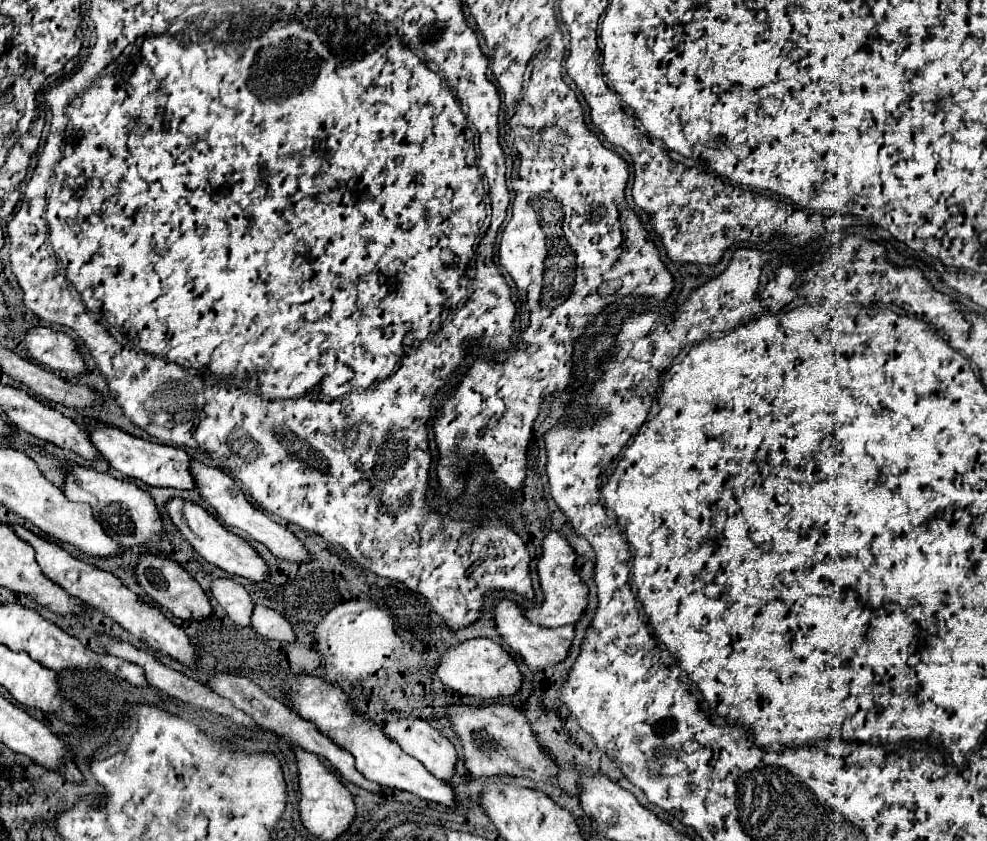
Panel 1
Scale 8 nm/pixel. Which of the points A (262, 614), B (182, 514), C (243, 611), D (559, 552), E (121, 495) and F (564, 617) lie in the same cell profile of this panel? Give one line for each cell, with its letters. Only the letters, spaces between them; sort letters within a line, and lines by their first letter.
A
B
C
D F
E

